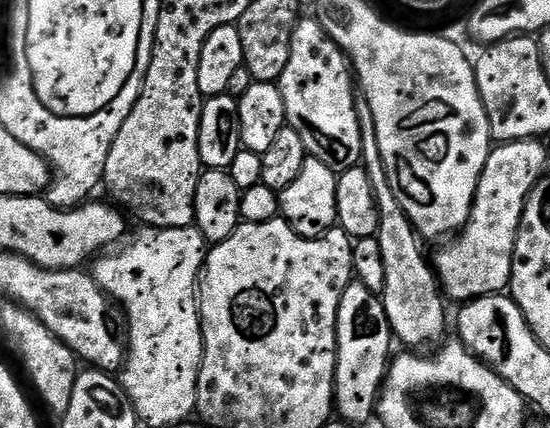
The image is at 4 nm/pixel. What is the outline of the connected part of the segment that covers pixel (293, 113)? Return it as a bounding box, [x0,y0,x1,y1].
[276,18,362,174]

